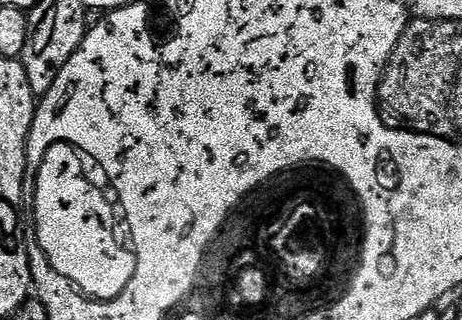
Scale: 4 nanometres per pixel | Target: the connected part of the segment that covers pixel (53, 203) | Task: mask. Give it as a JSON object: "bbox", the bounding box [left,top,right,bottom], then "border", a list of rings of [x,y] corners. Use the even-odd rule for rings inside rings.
{"bbox":[32,141,134,301],"border":[[[61,141],[46,152],[34,179],[32,231],[37,235],[44,255],[48,255],[48,263],[52,263],[64,279],[72,282],[86,301],[116,299],[116,294],[130,283],[134,261],[118,239],[120,225],[131,223],[124,213],[126,201],[122,201],[122,189],[114,185],[114,177],[112,193],[100,197],[98,185],[94,181],[86,181],[86,171],[80,163],[77,147]]]}

